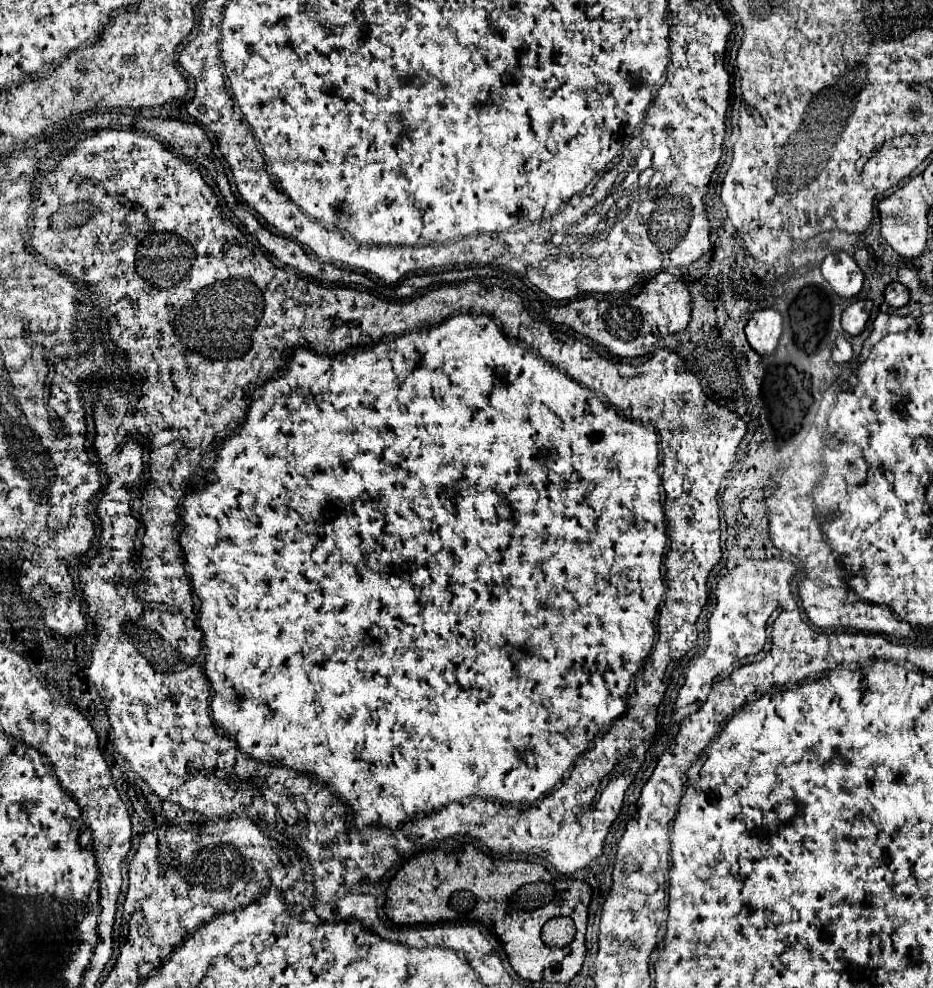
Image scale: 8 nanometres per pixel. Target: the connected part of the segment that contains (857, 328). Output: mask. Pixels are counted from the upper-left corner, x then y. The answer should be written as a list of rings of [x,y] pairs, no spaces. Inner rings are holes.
[[[858,300],[858,302],[850,304],[842,312],[842,328],[846,330],[846,334],[850,334],[850,336],[862,334],[864,326],[870,318],[870,312],[872,312],[872,302],[870,300]]]

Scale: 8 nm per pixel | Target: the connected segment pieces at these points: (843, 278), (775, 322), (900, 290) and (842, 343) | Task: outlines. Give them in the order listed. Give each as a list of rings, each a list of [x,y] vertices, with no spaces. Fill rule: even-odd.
[[[846,252],[828,254],[822,262],[822,276],[842,298],[856,296],[864,280],[862,270]]]
[[[760,310],[746,324],[746,336],[750,346],[760,354],[774,354],[782,334],[782,316],[776,310]]]
[[[894,282],[884,290],[884,298],[886,298],[886,304],[890,304],[892,308],[902,308],[908,304],[908,288],[904,284]]]
[[[838,338],[834,342],[834,348],[832,348],[832,360],[836,364],[846,364],[852,360],[852,348],[850,348],[850,342],[846,338]]]

